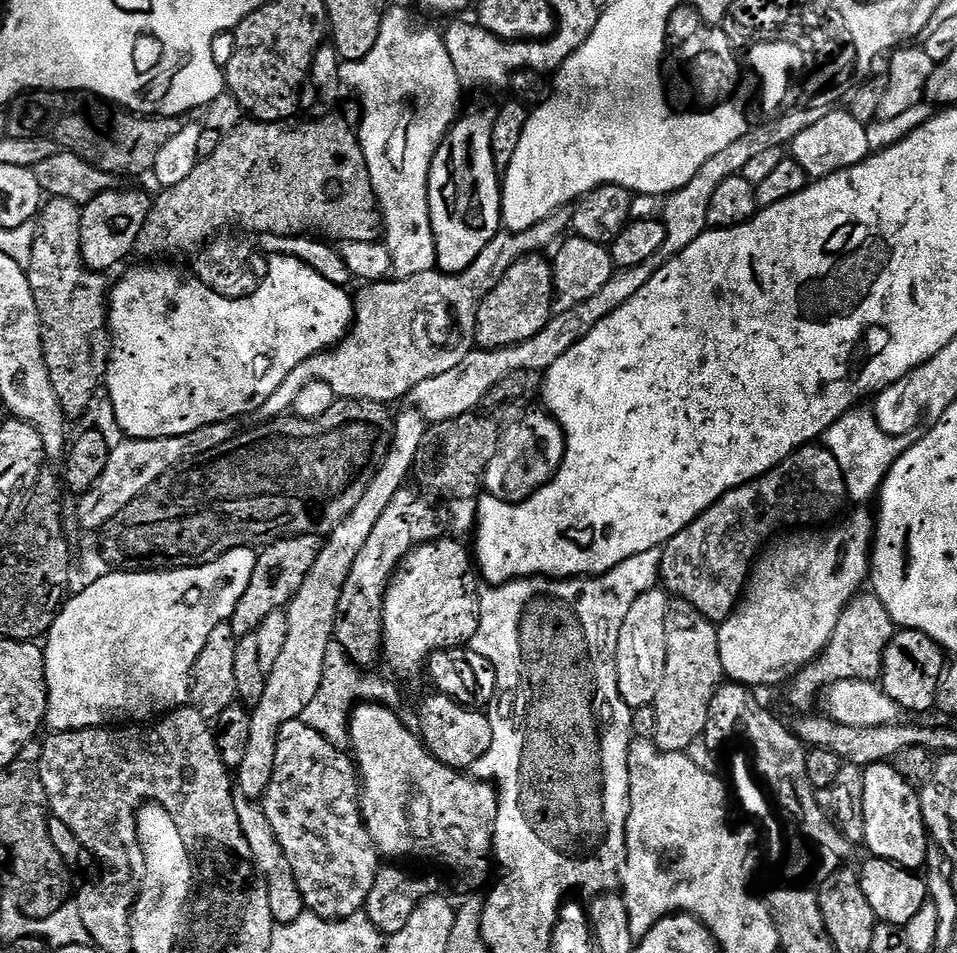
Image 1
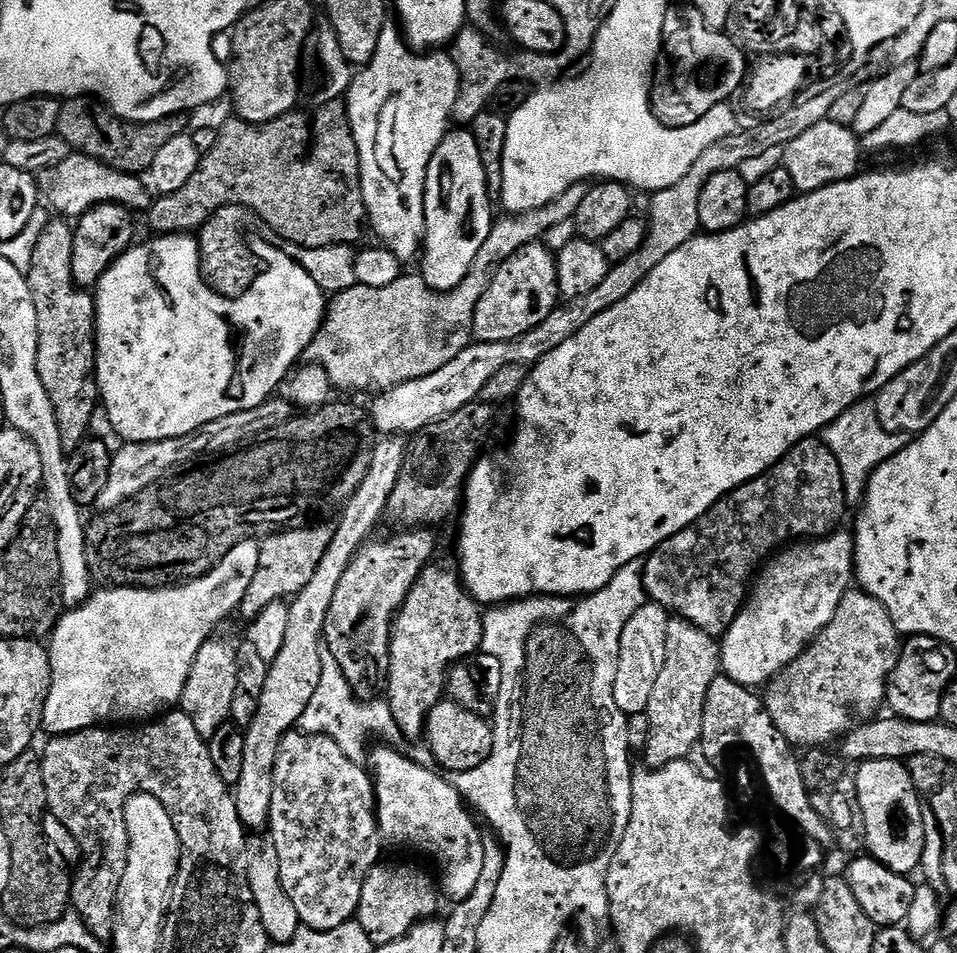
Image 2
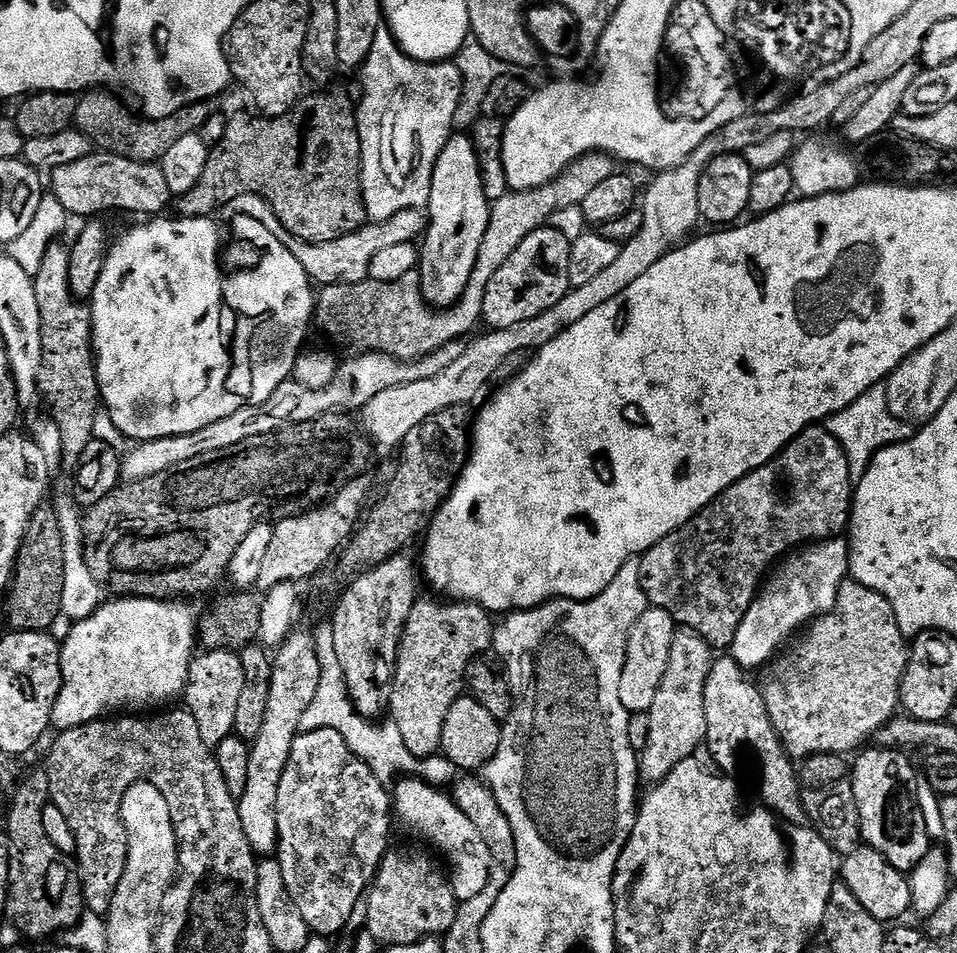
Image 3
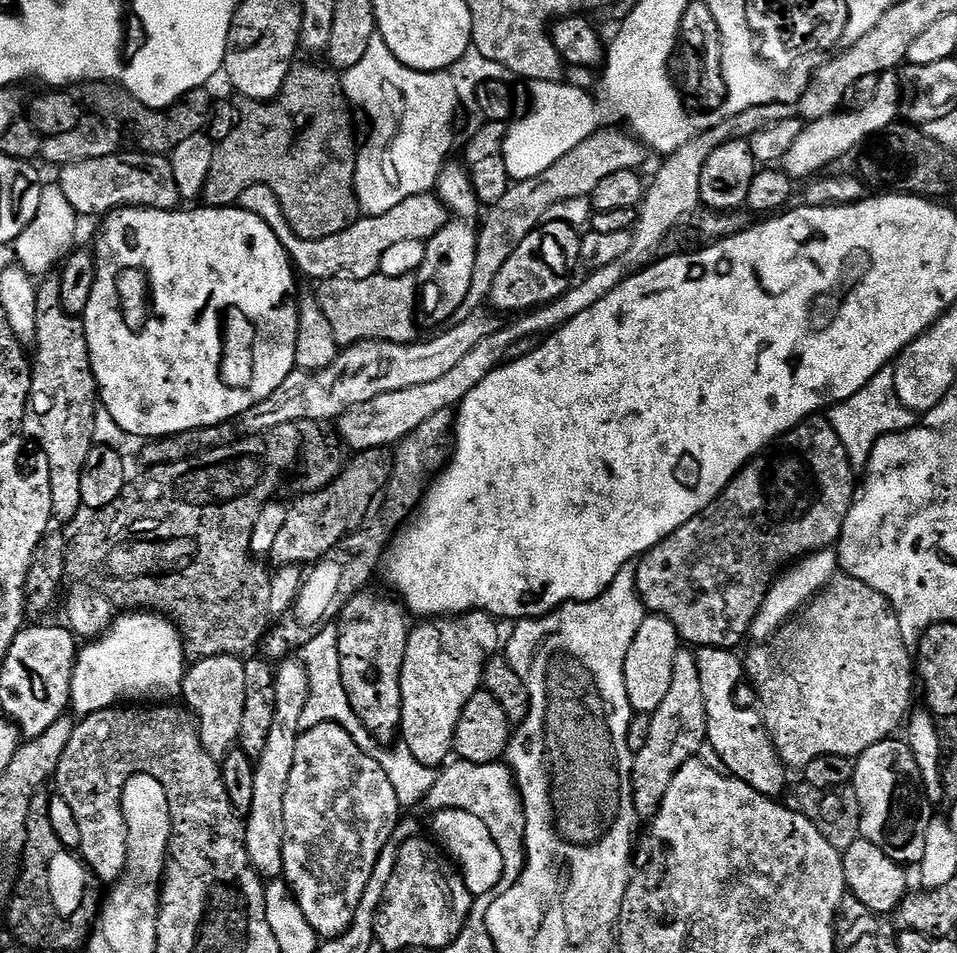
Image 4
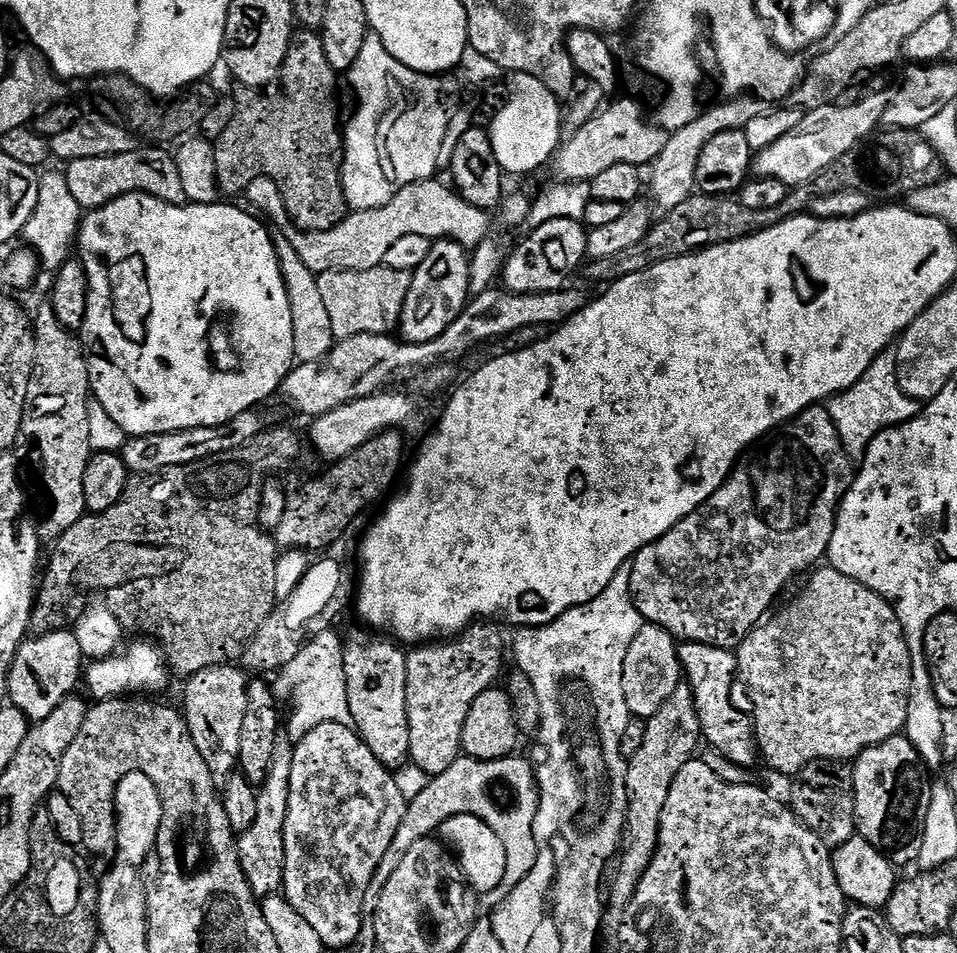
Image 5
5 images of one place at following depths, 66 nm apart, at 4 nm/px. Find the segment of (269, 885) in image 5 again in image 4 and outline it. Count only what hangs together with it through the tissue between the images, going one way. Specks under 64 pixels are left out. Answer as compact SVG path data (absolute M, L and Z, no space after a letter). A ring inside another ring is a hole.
M288 658L275 669L276 693L272 699L274 706L274 726L270 726L270 738L266 738L266 750L262 750L254 760L254 806L250 806L246 823L244 824L245 848L249 854L251 867L265 881L279 880L284 875L284 819L282 818L282 806L286 798L286 782L290 782L290 769L294 766L294 750L296 749L296 737L300 735L299 718L306 707L308 698L308 676L304 665L296 658Z

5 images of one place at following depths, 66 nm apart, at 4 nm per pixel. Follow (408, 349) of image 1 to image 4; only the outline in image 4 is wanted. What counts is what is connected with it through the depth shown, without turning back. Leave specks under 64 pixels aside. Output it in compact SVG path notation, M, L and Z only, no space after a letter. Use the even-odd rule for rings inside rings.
M601 129L595 132L570 150L569 154L563 155L549 170L534 178L515 181L506 194L502 194L502 198L498 198L498 202L485 211L488 213L484 216L484 225L481 223L478 228L479 248L470 285L471 295L483 297L487 293L496 276L496 269L504 265L504 260L510 258L510 254L514 254L522 238L536 229L548 208L563 201L589 197L599 182L618 170L637 171L642 168L648 155L644 146L633 137L626 134L620 136L616 132L619 131ZM381 274L362 278L361 280L325 280L319 285L318 299L326 318L332 323L332 329L338 334L352 332L357 328L361 340L389 340L394 344L411 344L417 339L416 328L418 321L416 309L418 307L418 293L415 275L402 277L386 277Z

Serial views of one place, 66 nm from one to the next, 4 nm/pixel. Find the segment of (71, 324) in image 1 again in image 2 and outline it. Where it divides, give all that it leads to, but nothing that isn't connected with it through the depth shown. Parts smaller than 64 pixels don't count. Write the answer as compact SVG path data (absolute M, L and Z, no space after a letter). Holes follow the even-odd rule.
M49 219L46 230L42 230L42 238L38 238L34 262L26 274L38 310L38 372L56 407L64 450L69 454L89 435L91 419L100 400L100 385L96 383L96 298L89 289L76 283L76 269L72 266L75 241L76 233L67 219Z

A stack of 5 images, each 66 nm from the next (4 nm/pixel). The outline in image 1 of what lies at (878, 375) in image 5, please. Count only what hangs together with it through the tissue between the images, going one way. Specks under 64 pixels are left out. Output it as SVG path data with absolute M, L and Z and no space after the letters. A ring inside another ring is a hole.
M857 406L847 412L842 418L838 418L824 431L822 437L823 447L828 449L830 454L838 462L838 466L844 475L844 485L848 491L847 499L856 503L856 506L864 506L868 499L879 493L880 487L884 485L884 479L890 474L894 462L910 450L917 442L917 433L891 436L878 426L875 411L868 412L863 406Z

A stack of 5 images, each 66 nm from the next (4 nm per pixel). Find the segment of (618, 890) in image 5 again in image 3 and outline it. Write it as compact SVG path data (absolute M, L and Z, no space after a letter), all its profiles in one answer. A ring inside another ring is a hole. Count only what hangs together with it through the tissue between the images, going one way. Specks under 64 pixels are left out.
M687 630L677 631L674 642L670 646L670 662L666 666L666 674L662 678L662 686L658 686L658 694L654 694L654 706L650 709L650 732L644 752L638 756L638 776L648 786L655 786L661 780L666 779L670 770L678 766L684 760L693 759L696 751L701 751L708 734L706 722L706 710L704 709L704 691L706 690L706 678L712 669L714 650L701 636Z

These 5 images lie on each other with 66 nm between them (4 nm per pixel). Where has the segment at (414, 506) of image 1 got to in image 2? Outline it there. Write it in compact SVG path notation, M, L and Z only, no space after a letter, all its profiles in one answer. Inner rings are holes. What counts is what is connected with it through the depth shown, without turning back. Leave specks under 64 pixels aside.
M409 527L398 530L385 540L369 539L352 559L352 565L342 574L334 602L330 602L330 614L326 614L324 639L326 648L332 652L349 683L357 693L368 692L376 684L376 679L383 677L390 666L390 642L392 641L392 622L397 612L406 602L410 590L416 585L416 579L424 569L433 563L432 555L436 552L436 536L431 527Z

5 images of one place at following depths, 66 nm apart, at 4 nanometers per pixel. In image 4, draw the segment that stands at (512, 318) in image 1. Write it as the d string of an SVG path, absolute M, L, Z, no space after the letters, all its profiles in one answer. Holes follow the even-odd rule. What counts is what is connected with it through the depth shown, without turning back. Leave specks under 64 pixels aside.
M563 221L537 224L536 229L529 236L522 238L522 242L516 247L514 254L510 254L510 258L504 260L504 265L496 269L496 276L492 279L486 293L487 299L492 299L491 307L500 314L505 314L504 312L527 314L535 309L543 308L545 304L551 303L552 300L556 300L568 291L570 281L573 279L572 267L577 267L580 259L581 239L581 233Z

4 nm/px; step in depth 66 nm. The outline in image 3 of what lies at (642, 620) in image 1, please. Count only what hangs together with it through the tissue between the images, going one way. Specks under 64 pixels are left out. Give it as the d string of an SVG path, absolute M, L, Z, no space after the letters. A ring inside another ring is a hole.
M651 606L633 626L632 633L628 636L626 662L622 670L622 686L620 687L622 706L626 706L629 714L647 713L654 706L654 694L658 694L658 686L662 686L662 678L670 662L670 646L674 642L677 631L678 625L670 613Z

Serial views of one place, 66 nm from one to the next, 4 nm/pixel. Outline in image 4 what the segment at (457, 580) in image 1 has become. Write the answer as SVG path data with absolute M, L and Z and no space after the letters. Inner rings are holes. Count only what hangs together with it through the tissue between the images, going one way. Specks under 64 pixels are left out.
M466 612L455 618L428 618L411 629L406 642L406 658L402 662L400 689L402 690L402 718L399 735L410 748L414 758L422 766L439 769L454 752L456 727L462 718L462 710L474 694L481 691L484 683L484 668L490 654L502 648L497 617L488 612Z

